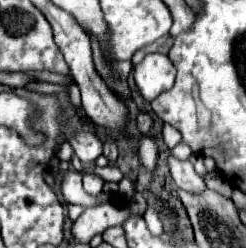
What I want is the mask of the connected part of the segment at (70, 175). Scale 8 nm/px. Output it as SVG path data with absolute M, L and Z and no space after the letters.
M68 170L64 172L62 176L62 184L60 184L60 190L62 190L62 196L66 202L72 202L72 204L80 204L84 208L92 206L92 204L100 204L100 202L110 202L112 196L110 194L100 194L100 196L90 196L84 192L82 188L82 172L76 172L76 170Z

